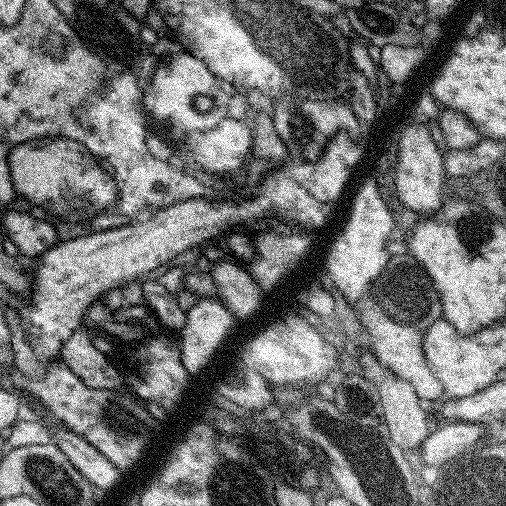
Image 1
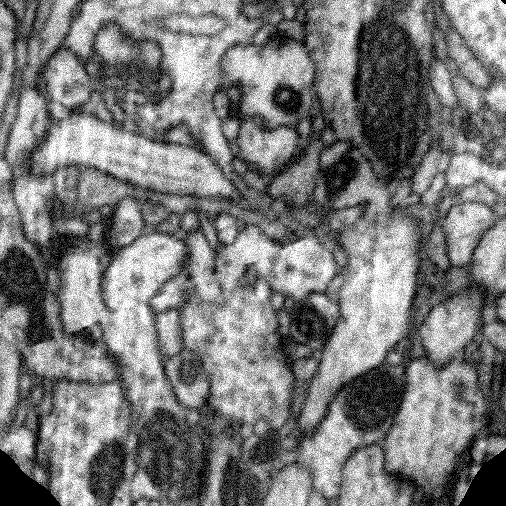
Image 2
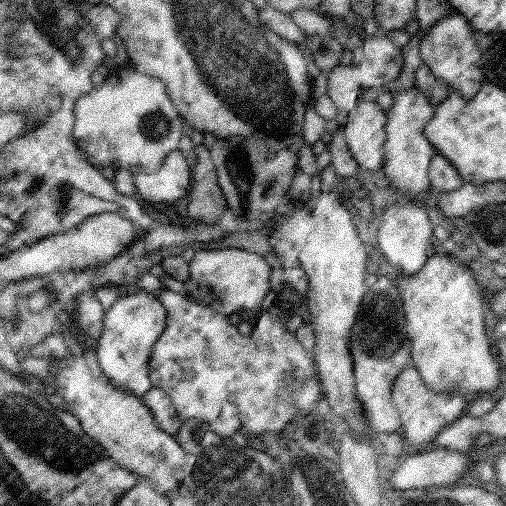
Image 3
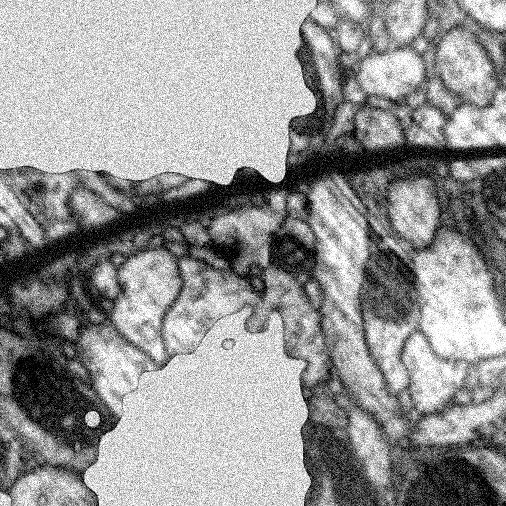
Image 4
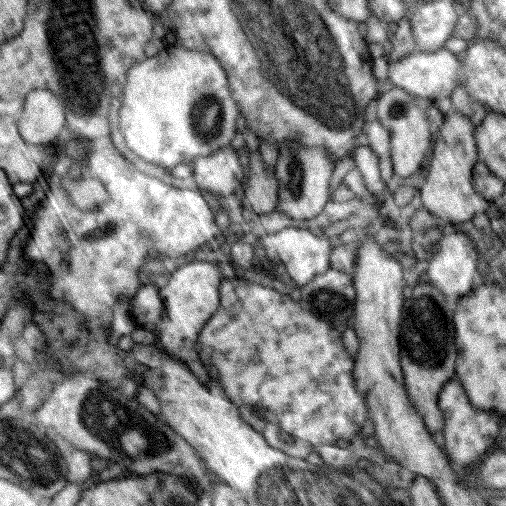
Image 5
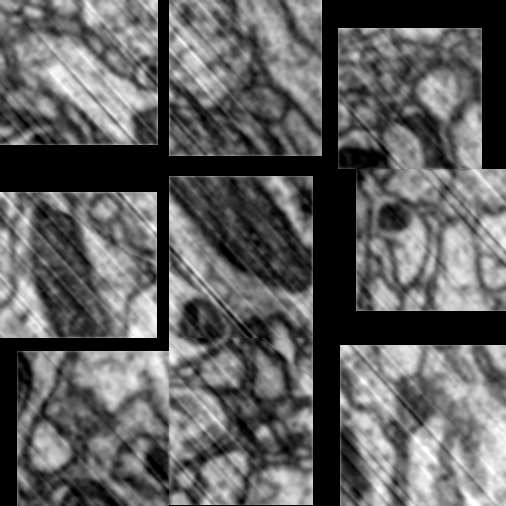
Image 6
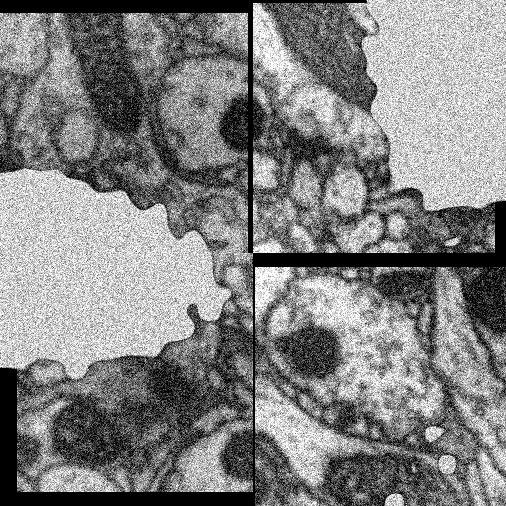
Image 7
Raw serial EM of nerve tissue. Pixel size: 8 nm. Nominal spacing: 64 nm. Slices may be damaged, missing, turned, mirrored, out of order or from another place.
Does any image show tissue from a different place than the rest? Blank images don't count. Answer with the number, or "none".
none

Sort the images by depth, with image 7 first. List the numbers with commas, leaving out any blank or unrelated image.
7, 6, 5, 4, 3, 2, 1

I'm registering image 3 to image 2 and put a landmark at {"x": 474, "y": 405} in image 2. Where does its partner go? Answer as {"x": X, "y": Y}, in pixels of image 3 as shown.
{"x": 465, "y": 274}

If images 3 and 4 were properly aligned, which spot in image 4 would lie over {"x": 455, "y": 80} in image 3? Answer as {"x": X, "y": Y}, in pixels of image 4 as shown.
{"x": 468, "y": 83}

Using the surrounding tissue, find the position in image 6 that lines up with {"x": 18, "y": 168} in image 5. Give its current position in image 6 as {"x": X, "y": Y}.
{"x": 388, "y": 405}

